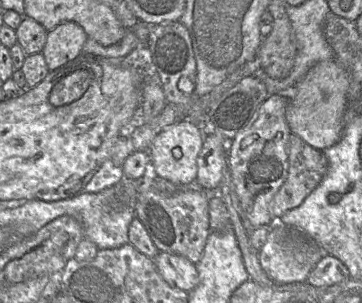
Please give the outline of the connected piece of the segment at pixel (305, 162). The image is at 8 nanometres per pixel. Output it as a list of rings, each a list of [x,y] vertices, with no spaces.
[[[292,133],[288,143],[288,164],[287,178],[269,206],[274,219],[299,207],[320,184],[328,169],[328,160],[323,151],[311,147]]]

